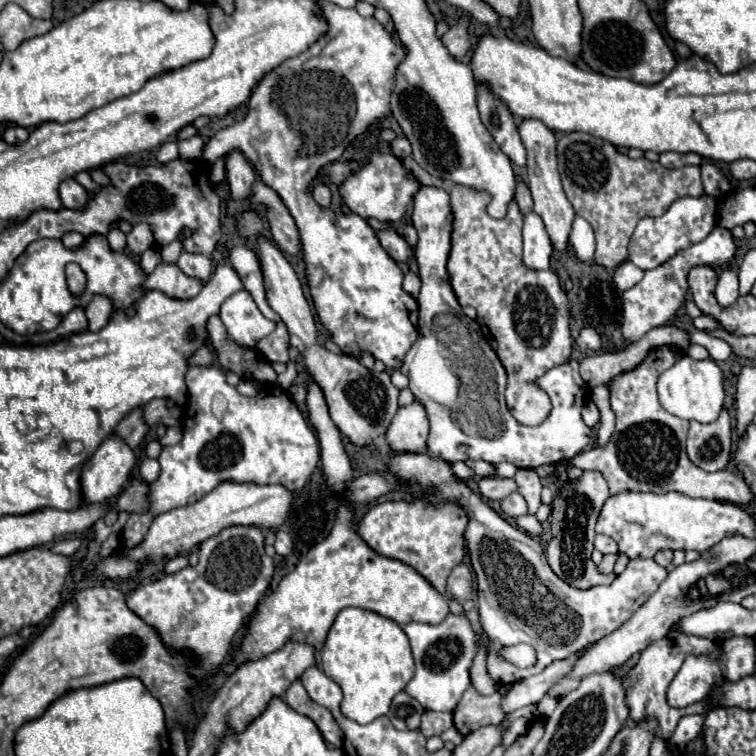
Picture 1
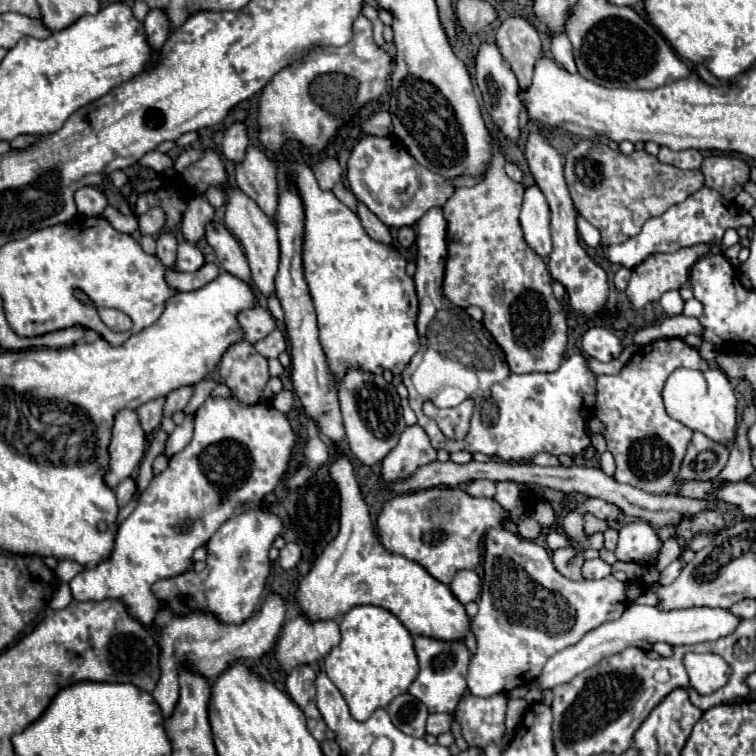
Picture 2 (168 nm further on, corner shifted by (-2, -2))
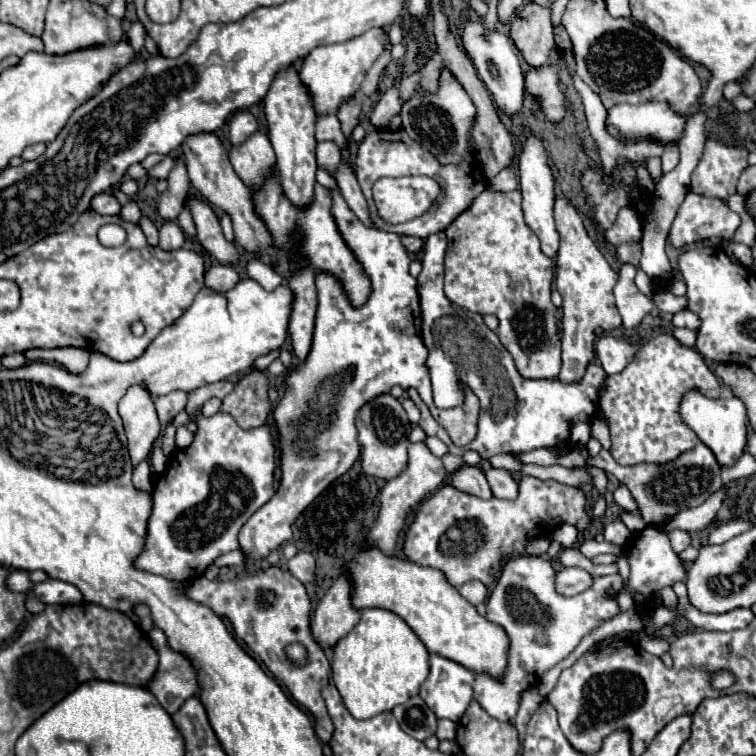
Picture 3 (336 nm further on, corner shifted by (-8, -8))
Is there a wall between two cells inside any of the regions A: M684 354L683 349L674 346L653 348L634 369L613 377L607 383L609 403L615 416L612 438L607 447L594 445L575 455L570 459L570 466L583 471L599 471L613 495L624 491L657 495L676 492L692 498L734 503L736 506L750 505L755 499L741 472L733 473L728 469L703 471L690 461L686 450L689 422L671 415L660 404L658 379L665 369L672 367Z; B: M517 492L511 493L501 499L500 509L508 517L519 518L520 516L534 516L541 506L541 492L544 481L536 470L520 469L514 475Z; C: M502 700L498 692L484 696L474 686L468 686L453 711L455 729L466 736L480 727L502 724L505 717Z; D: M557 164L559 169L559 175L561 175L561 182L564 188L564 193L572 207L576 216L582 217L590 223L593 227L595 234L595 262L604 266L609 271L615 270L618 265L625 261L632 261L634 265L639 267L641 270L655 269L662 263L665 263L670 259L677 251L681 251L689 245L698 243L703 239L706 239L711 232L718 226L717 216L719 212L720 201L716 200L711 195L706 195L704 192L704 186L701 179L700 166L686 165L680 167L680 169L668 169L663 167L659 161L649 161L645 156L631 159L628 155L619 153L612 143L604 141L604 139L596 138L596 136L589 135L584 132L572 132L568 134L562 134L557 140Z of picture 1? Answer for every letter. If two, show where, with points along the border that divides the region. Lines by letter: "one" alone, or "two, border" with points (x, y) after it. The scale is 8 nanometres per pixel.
A: one
B: two, border (516, 492), (523, 498), (528, 514)
C: one
D: two, border (704, 194), (681, 196), (662, 214), (644, 216), (636, 224), (627, 242), (627, 259)

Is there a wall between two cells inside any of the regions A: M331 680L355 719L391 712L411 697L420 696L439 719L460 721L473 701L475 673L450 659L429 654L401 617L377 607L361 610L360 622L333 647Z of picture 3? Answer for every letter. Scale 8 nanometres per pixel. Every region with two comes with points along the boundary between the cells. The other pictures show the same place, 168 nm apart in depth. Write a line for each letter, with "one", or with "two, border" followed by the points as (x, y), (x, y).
A: two, border (429, 654), (428, 673), (420, 685), (419, 695)

